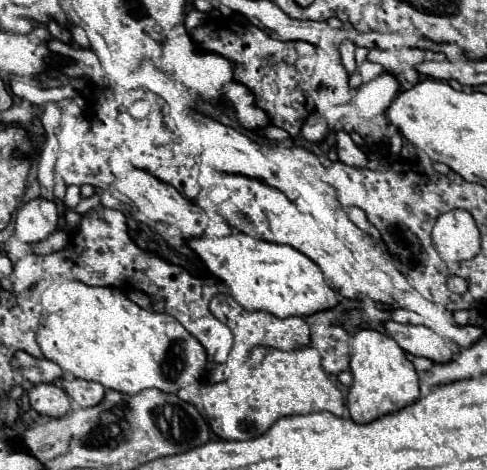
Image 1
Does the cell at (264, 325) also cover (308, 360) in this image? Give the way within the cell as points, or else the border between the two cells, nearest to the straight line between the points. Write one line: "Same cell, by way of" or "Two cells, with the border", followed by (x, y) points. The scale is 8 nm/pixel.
Two cells, with the border (236, 364), (248, 362), (252, 356), (252, 351), (259, 346), (283, 349), (284, 351), (293, 351), (294, 349), (311, 346)

